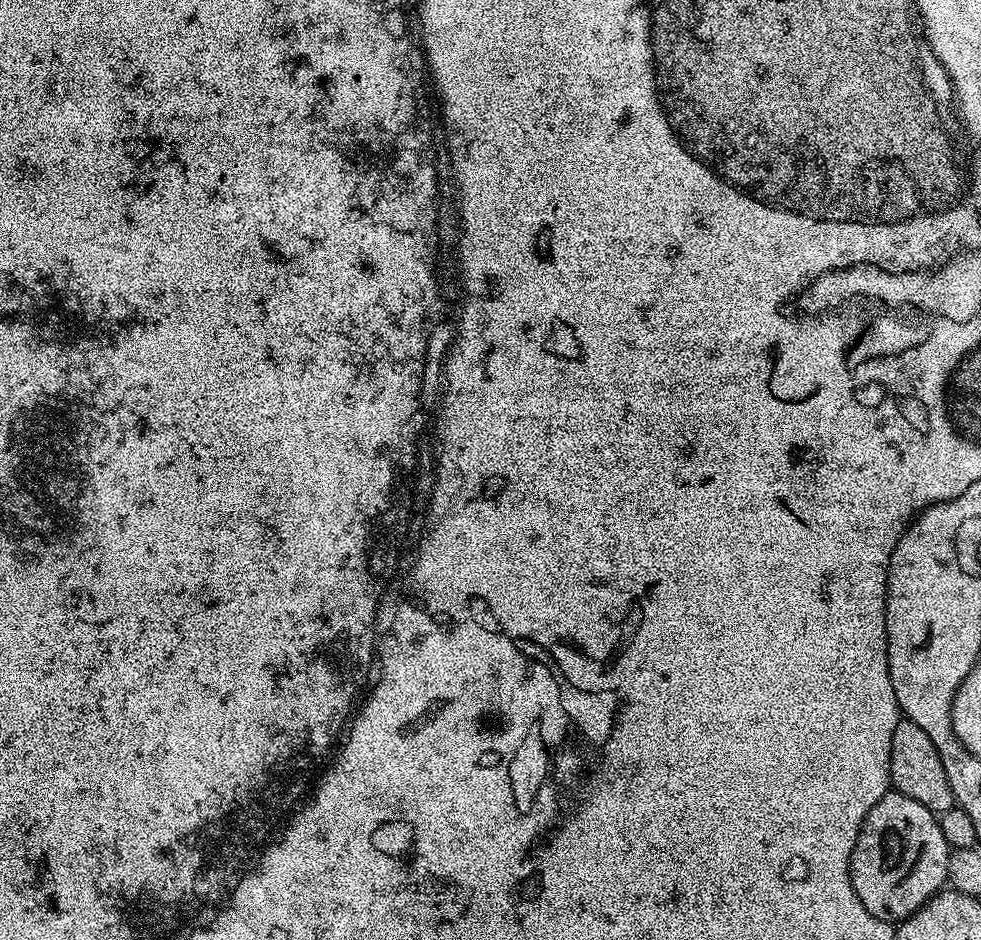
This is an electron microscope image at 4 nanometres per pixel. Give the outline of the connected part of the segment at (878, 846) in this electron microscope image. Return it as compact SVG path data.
M889 790L888 793L880 799L874 806L874 810L870 810L870 814L866 814L866 818L862 822L862 830L856 839L856 845L852 848L852 857L850 858L850 878L854 886L854 894L858 894L858 898L862 902L862 906L866 906L866 910L870 910L870 914L879 920L887 920L889 922L899 922L912 916L917 910L926 903L931 896L936 895L948 884L948 854L949 846L946 838L942 838L942 830L940 829L940 821L937 813L926 810L926 806L914 802L914 798L906 798L901 792Z

